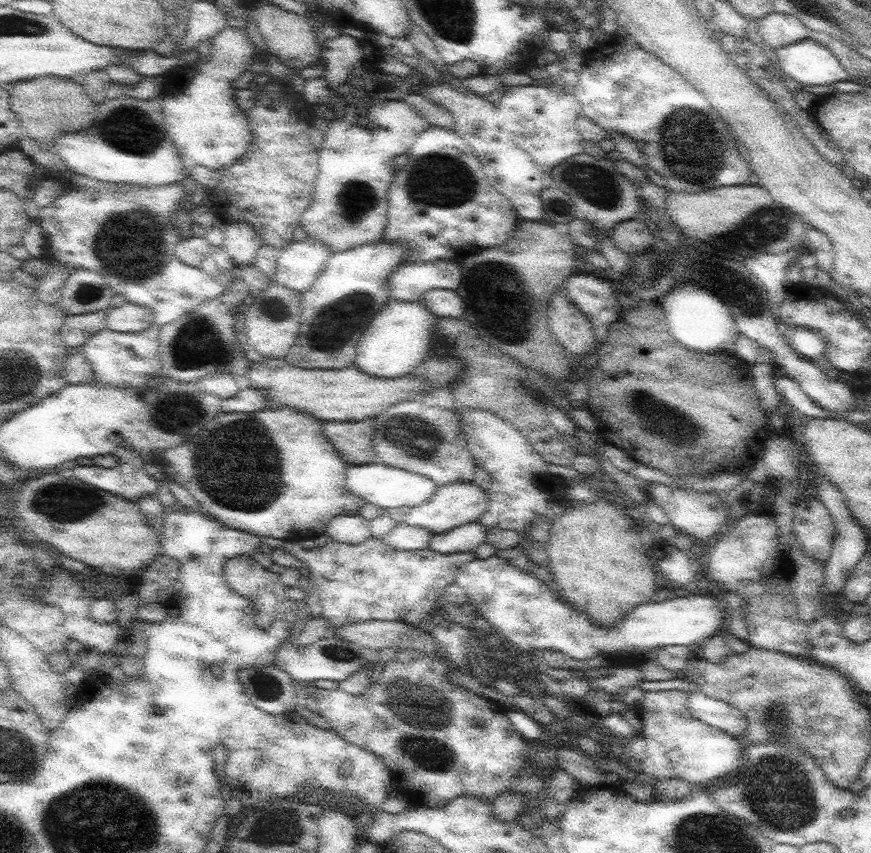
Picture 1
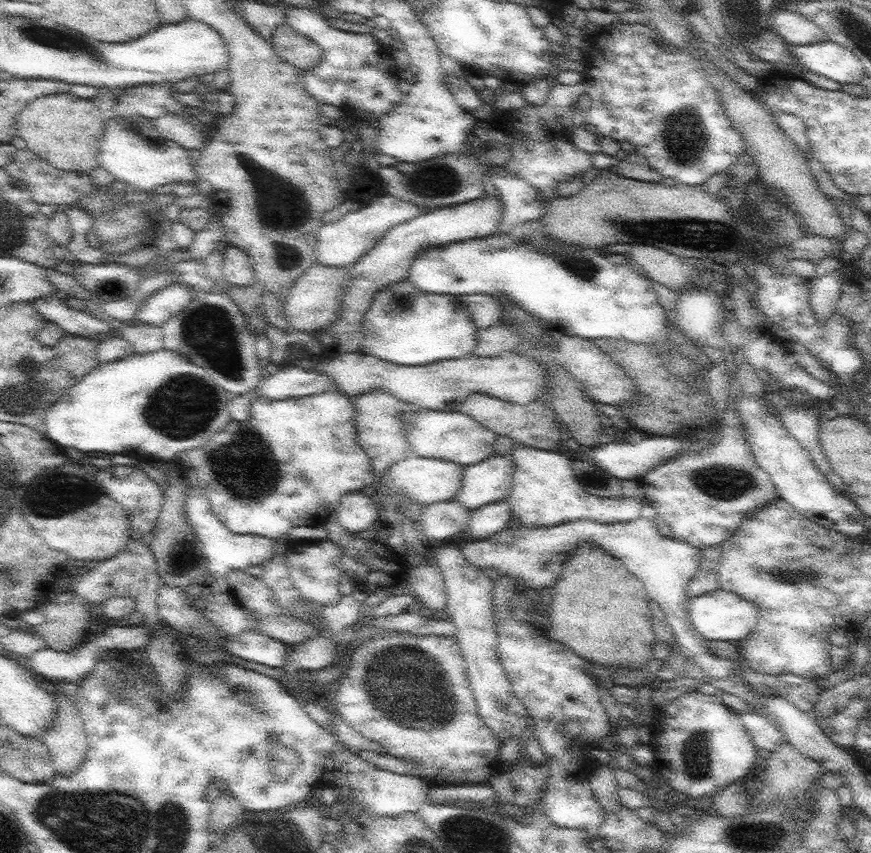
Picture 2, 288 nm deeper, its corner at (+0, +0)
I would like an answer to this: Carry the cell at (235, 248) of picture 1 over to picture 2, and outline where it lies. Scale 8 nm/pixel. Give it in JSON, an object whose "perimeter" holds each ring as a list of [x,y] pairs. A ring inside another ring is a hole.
{"perimeter":[[[231,244],[223,248],[223,272],[221,274],[223,274],[221,280],[233,286],[257,284],[251,258],[241,248],[231,246]]]}

